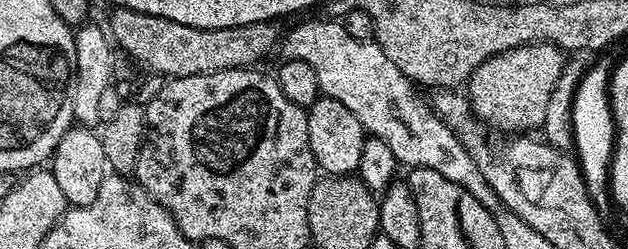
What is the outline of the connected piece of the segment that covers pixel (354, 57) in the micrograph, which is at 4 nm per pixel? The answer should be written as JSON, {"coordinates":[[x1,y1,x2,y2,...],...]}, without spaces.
{"coordinates":[[323,19,308,20,305,24,290,29,289,32,287,29,282,36,283,59,307,62,318,77,321,93,342,102,342,106,346,106,346,110,350,110,350,114,354,114,354,118,358,118,358,122,362,122,368,136,382,138,382,142,386,142,386,146,390,146,390,150,394,150,394,158,401,165,408,164,409,169,438,170,438,174,442,174,442,178,450,178,450,182,455,182,456,185,462,186,462,190,474,194,474,198,478,198,478,202,488,200,488,196,492,196,494,190,490,190,490,184,482,178,482,172,476,165,476,158,466,147,465,141,461,140,452,128,440,120,440,117,432,111,432,105,427,99,423,100,416,93,419,91,414,87,412,81,404,77,402,70,398,70,398,66,394,66,391,55,385,49,383,52,376,45,375,39,350,38,350,34,346,34,344,25,339,19]]}

